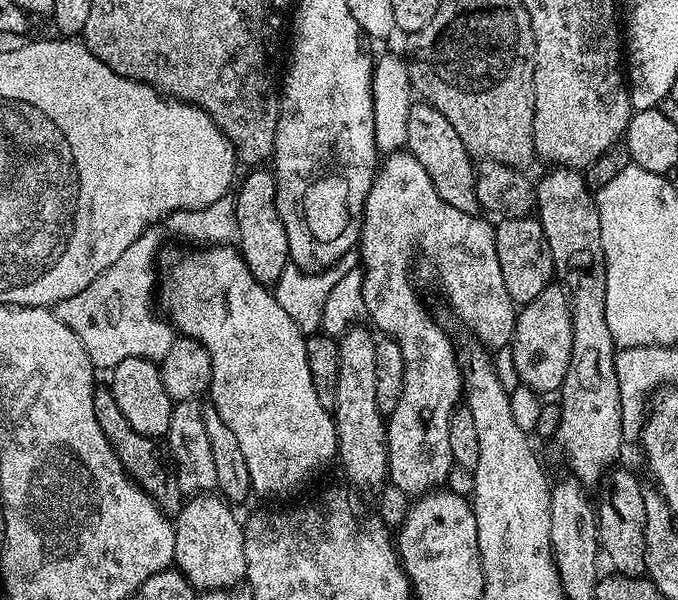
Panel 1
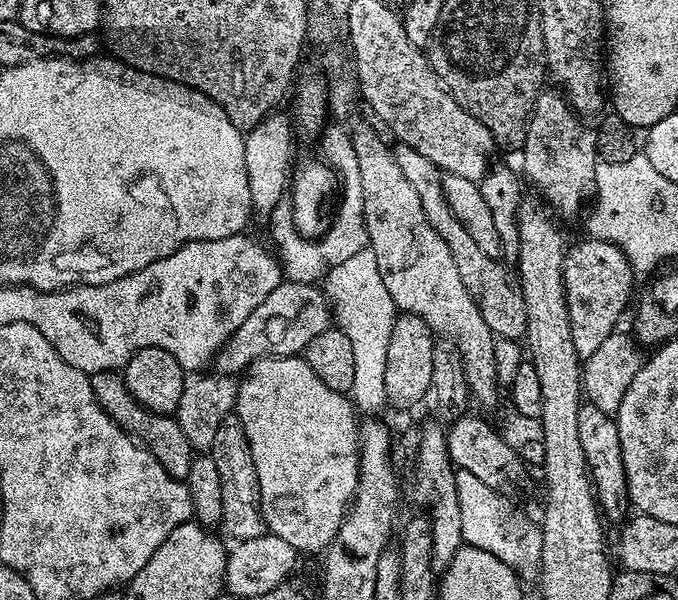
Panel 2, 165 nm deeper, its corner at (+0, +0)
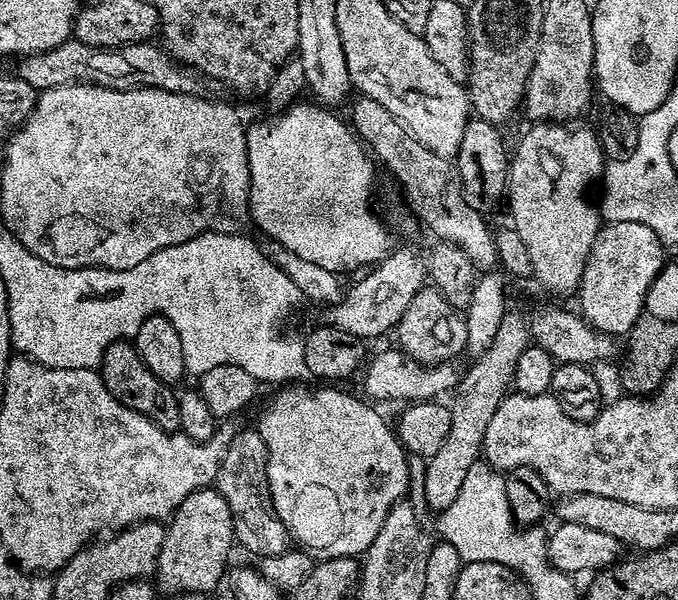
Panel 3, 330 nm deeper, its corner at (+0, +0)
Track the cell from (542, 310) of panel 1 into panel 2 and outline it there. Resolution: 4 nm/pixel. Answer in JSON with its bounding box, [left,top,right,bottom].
[562,239,634,361]

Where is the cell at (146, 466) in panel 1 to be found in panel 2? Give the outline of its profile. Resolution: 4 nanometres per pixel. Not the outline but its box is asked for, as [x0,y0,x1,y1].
[90,371,194,481]

